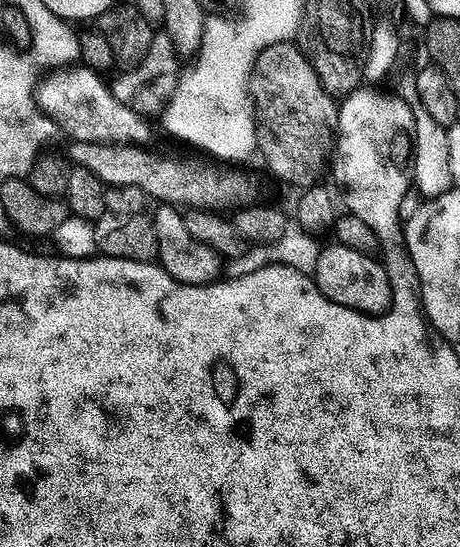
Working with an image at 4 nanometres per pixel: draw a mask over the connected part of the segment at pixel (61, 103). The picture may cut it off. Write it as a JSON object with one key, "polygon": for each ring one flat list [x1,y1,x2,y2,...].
{"polygon":[[77,63,72,67,54,68,40,78,36,101,46,118,55,121,65,134,77,141,95,145,102,142,148,142,150,122,129,107,123,107,110,91,106,78,98,70]]}

